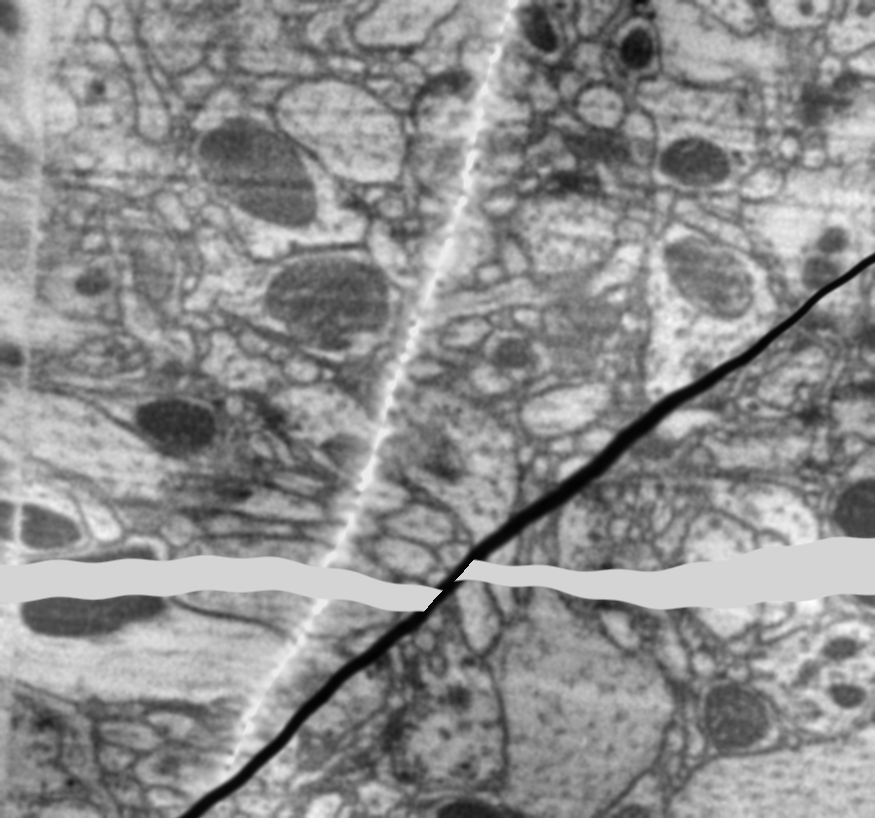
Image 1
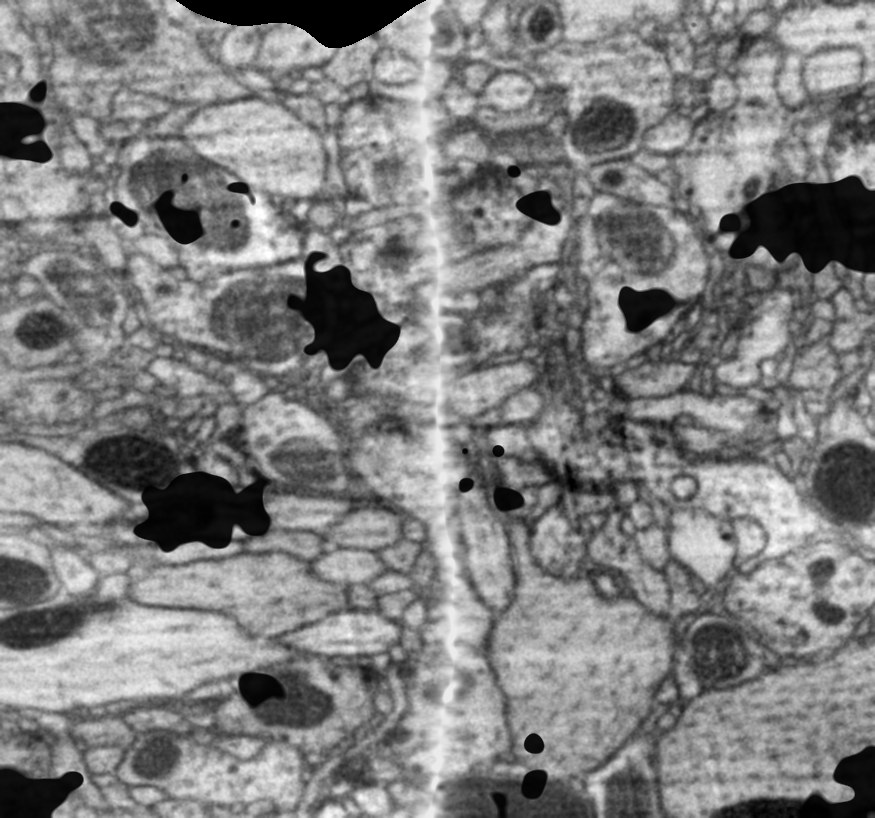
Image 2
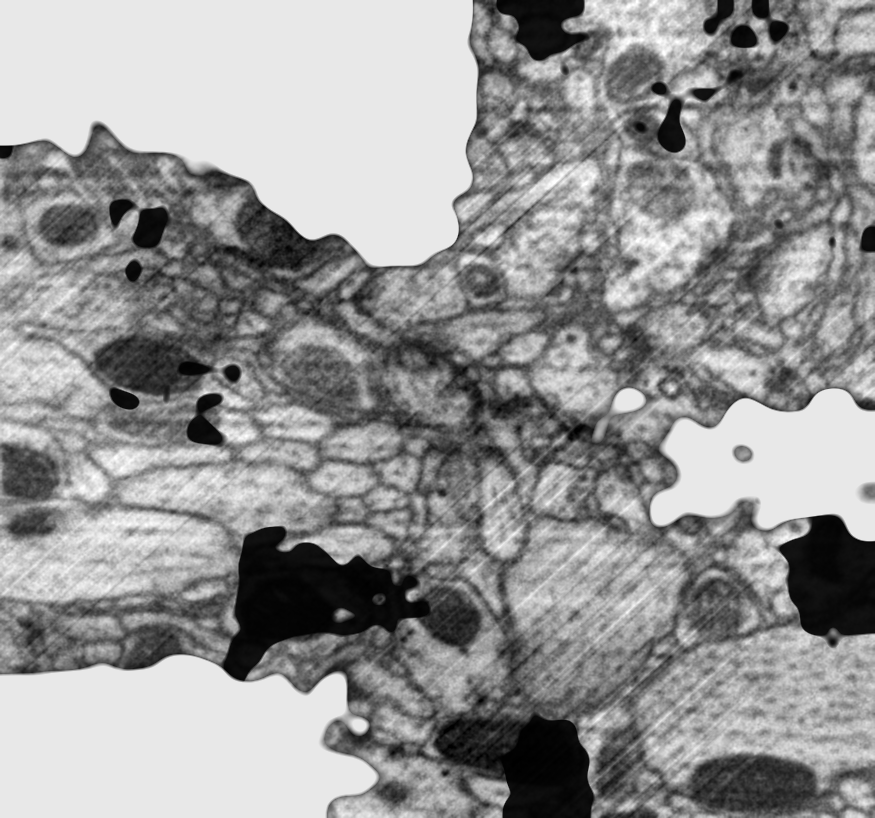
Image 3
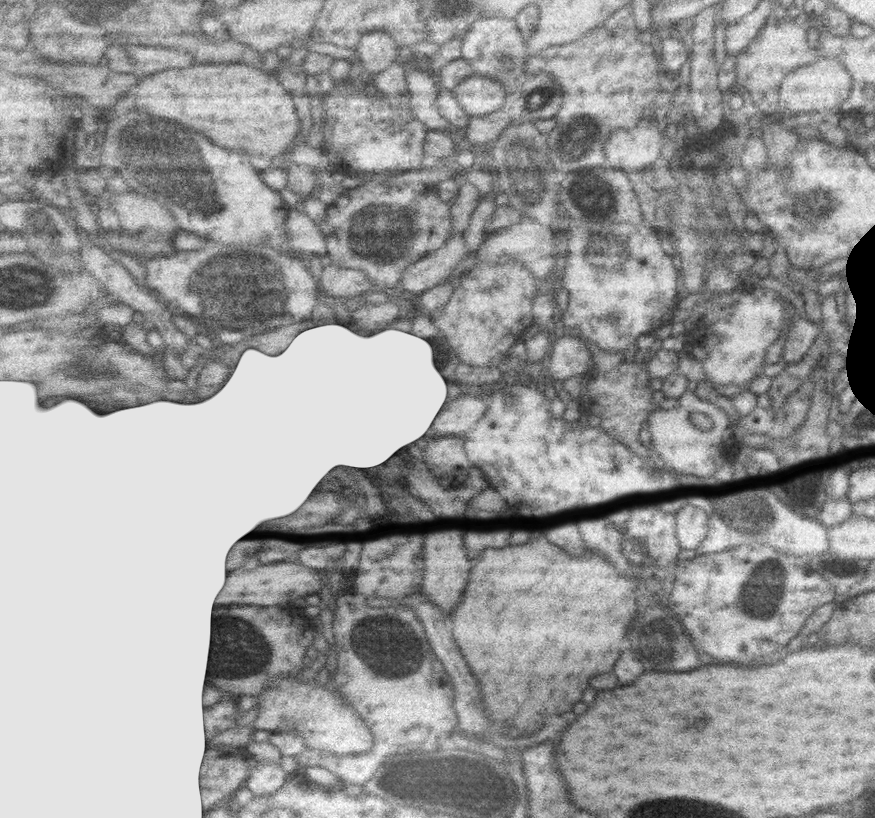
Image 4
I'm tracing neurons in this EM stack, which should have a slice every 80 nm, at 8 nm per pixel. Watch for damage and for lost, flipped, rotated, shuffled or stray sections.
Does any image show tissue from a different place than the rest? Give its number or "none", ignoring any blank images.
none

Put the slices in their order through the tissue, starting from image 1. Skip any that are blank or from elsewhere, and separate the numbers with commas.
1, 2, 3, 4

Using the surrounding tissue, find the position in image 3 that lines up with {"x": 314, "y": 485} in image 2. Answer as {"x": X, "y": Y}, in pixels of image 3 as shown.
{"x": 328, "y": 396}

